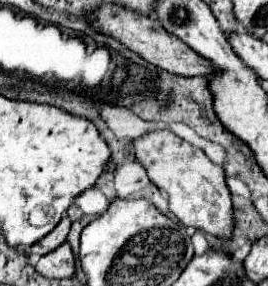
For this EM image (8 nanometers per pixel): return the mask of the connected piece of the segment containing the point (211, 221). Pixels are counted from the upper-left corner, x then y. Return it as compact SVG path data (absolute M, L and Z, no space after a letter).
M155 130L135 140L137 160L147 170L149 180L169 192L169 210L185 228L195 228L223 240L231 240L235 230L231 192L225 184L225 170L213 164L199 148L181 140L171 130Z

